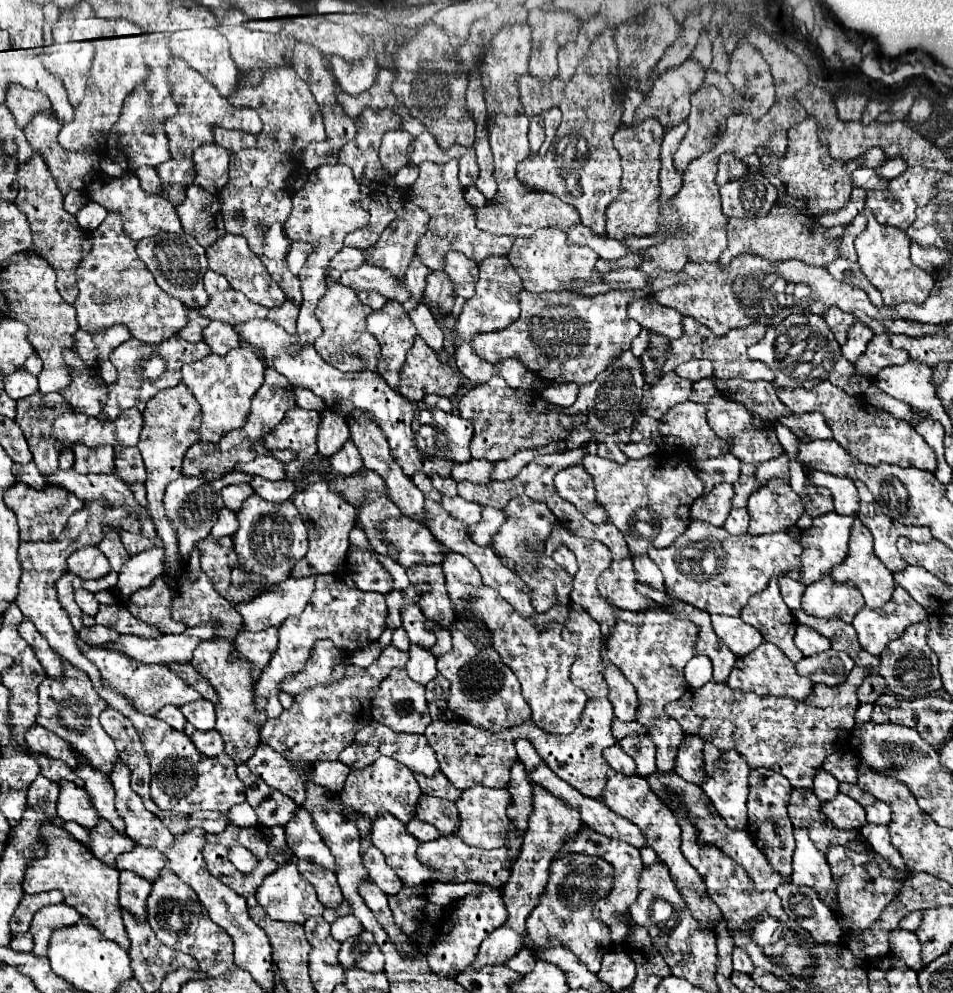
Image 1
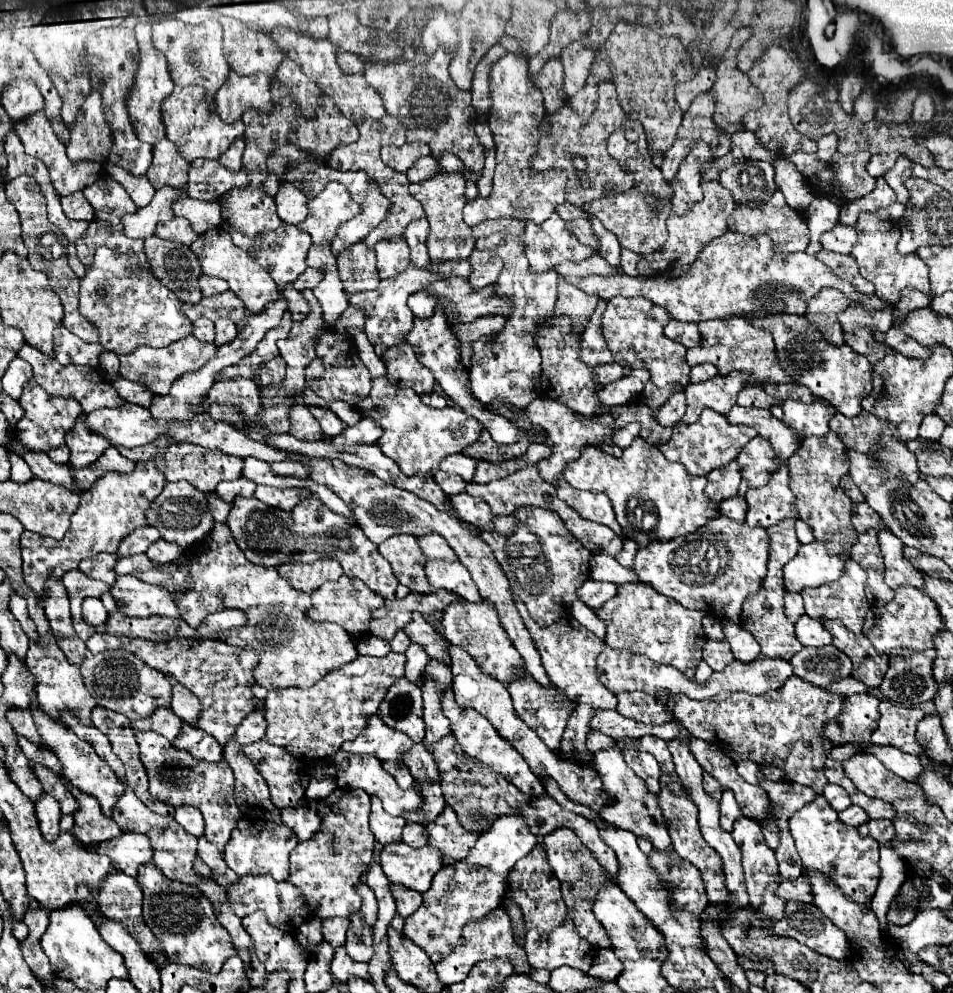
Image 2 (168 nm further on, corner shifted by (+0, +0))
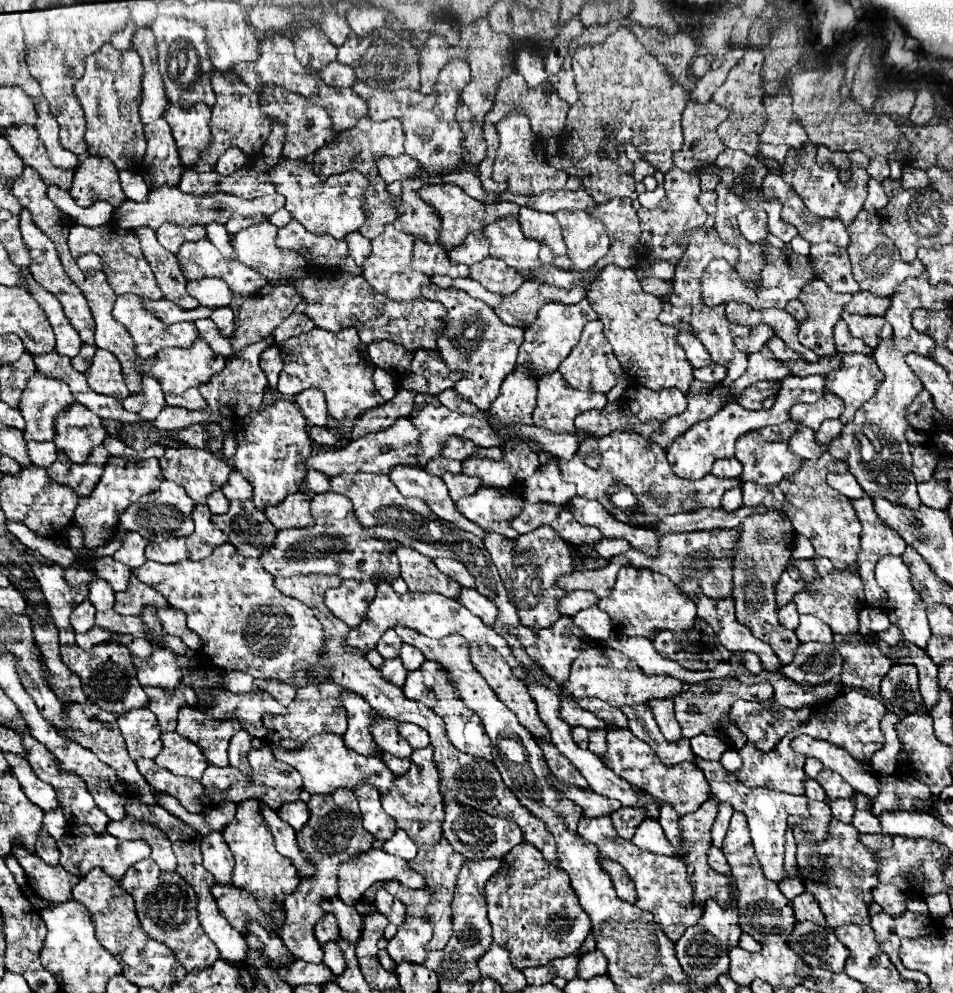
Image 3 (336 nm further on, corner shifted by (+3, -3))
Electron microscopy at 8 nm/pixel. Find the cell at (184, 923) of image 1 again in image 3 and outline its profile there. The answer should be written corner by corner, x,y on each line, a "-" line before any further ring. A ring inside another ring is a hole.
142,860
126,872
126,876
120,880
120,886
134,896
136,914
144,932
166,944
186,970
204,970
220,958
218,948
214,948
214,942
206,936
198,922
196,894
190,884
182,880
182,876
160,870
152,860

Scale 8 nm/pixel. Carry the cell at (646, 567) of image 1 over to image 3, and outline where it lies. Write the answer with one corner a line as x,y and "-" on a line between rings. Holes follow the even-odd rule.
604,536
604,538
600,540
600,544
594,546
594,550
596,550
602,558
610,560
612,556
626,554
626,552
630,550
630,544
628,544
626,540
620,540
620,538
606,538
606,536

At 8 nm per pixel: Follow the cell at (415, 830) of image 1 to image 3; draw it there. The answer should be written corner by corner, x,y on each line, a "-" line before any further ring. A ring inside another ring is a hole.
396,830
396,834
382,844
382,850
384,850
384,852
390,852
390,854
394,854
394,856
398,856
398,858
412,860
412,858
416,856
416,850
418,850
418,848
416,848
416,844
410,840
410,836
406,836
406,832

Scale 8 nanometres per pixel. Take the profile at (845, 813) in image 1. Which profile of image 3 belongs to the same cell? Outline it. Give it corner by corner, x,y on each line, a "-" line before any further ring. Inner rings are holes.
856,810
854,812
854,818
852,818
852,826
858,830
858,832
868,832
868,834
882,834
882,826
878,824
876,816
872,816
872,812
866,812
866,810

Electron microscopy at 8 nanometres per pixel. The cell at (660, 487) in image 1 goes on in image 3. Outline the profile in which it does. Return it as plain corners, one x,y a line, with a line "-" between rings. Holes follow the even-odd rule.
612,432
612,434
602,436
602,438
586,438
582,442
580,450
576,452
574,460
570,460
570,462
558,460
558,468
560,468
562,480
576,484
578,496
598,500
616,520
632,524
632,526
658,522
660,518
664,518
668,514
684,512
682,500
686,500
686,498
696,498
696,510
720,508
722,494
728,488
736,488
742,484
738,478
726,480
726,478
718,478
714,474
706,474
700,480
678,478
666,460
666,452
662,448
658,448
658,444
652,444
652,450
648,450
648,446
650,446
650,442
646,438
642,438
640,434
634,434
634,432
-
586,456
600,456
602,466
598,470
588,468
584,464
-
624,486
630,488
634,492
634,496
638,498
638,502
632,510
620,510
610,502
610,496
-
658,498
664,498
662,506
656,504

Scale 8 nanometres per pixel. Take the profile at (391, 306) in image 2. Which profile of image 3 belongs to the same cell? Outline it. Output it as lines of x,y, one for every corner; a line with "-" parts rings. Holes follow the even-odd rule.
420,238
414,242
414,268
422,270
424,274
444,274
450,278
466,278
468,276
468,266
464,264
452,264
448,258
446,248
442,244
428,244

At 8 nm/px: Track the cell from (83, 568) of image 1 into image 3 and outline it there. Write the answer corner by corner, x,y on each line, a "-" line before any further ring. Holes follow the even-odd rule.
98,558
94,566
96,566
96,574
108,580
116,592
126,592
128,580
132,576
132,570
126,568
126,564
116,562
114,558

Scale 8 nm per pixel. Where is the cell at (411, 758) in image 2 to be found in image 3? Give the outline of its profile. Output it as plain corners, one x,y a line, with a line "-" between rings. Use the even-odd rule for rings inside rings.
378,716
378,720
374,722
374,728
370,728
370,732
374,732
374,740
378,740
378,748
382,748
382,752
390,752
400,758
410,758
412,748
410,748
410,744
406,744
406,740
402,736
398,736
396,720
384,720
382,716

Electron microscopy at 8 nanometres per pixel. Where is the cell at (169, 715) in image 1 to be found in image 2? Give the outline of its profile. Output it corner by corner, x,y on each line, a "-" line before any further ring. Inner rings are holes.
161,707
161,709
155,709
155,713
149,717
149,719
143,719
143,721
133,721
131,727
135,731
139,729
151,729
151,731
157,731
161,735
165,735
169,741
173,741
177,737
177,733
181,733
181,725
183,721
167,707

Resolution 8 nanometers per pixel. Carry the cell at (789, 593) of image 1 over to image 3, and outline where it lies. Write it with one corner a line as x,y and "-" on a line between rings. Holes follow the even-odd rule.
788,602
786,606
782,606
778,610
778,618
780,618
780,624
788,630
796,630
799,625
799,613
796,610
796,604
794,602

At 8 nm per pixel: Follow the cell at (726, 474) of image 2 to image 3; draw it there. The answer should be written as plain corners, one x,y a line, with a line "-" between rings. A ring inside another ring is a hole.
722,458
714,462
712,474
720,478
738,478
742,474
742,464
736,458

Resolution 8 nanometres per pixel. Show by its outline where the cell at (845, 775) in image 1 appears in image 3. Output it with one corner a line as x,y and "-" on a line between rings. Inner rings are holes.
822,768
816,780
824,788
828,802
830,800
838,800
838,798
852,798
854,796
854,790
850,788
850,784
846,784
842,780
842,776
838,776
836,772
830,772
828,768

